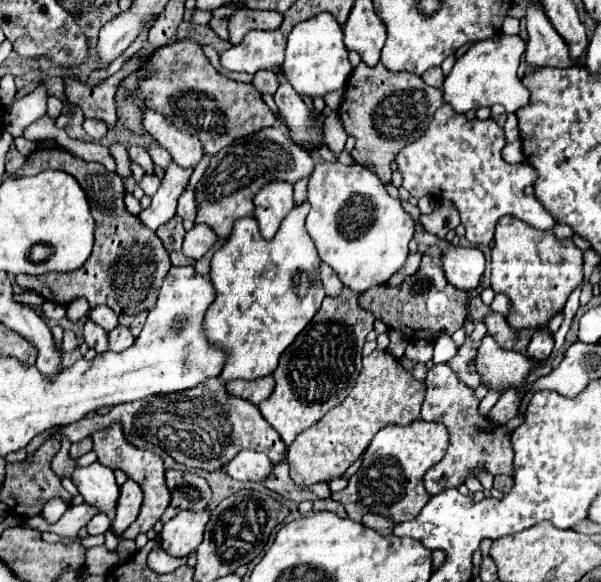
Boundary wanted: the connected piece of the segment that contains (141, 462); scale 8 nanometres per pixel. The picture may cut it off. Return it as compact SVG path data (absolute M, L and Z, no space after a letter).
M112 422L108 428L94 432L90 438L94 442L92 450L96 452L98 462L104 464L104 466L108 466L108 468L112 468L112 470L126 472L126 476L132 478L134 482L138 482L138 486L144 492L144 502L142 502L142 508L140 508L138 518L122 534L122 540L134 540L140 532L152 530L152 526L160 520L160 516L164 514L164 510L170 504L170 490L166 486L166 480L164 480L164 464L162 464L162 458L158 454L150 452L150 450L142 450L142 448L136 448L130 442L126 442L126 438L122 434L122 424L120 422Z

